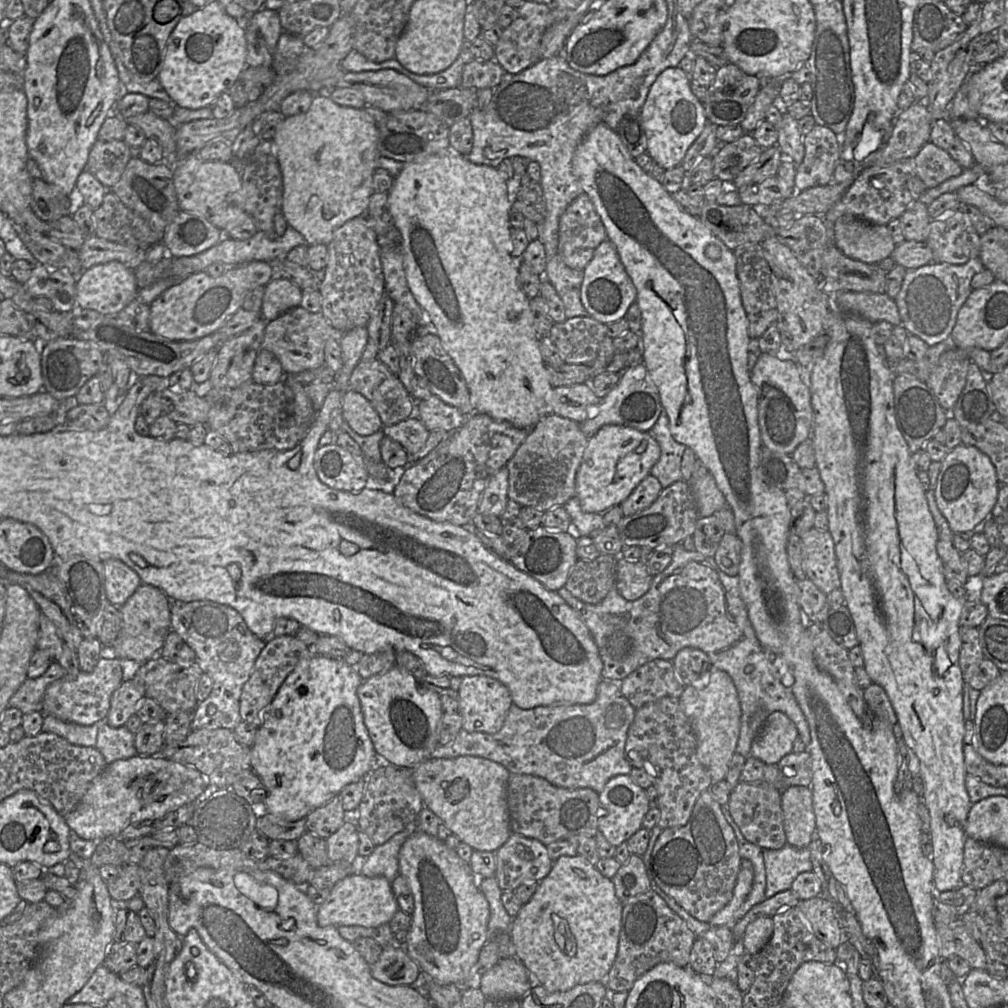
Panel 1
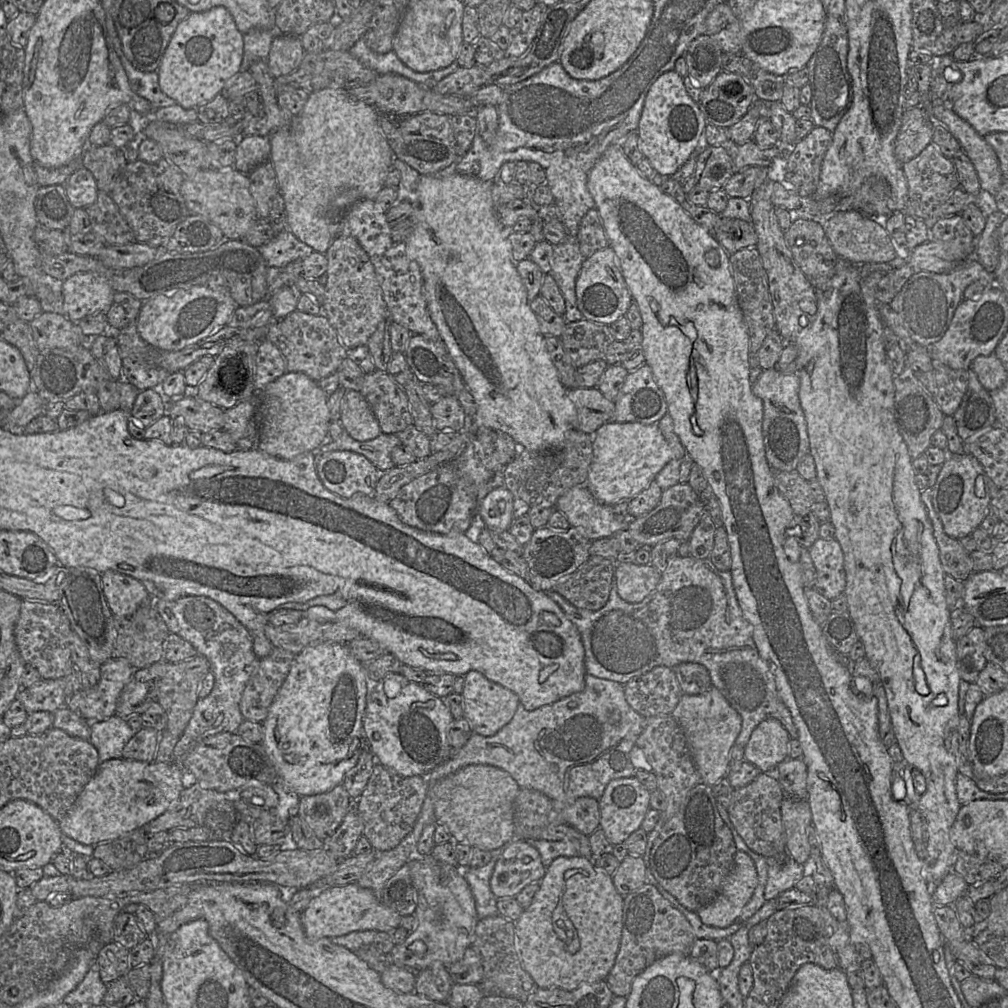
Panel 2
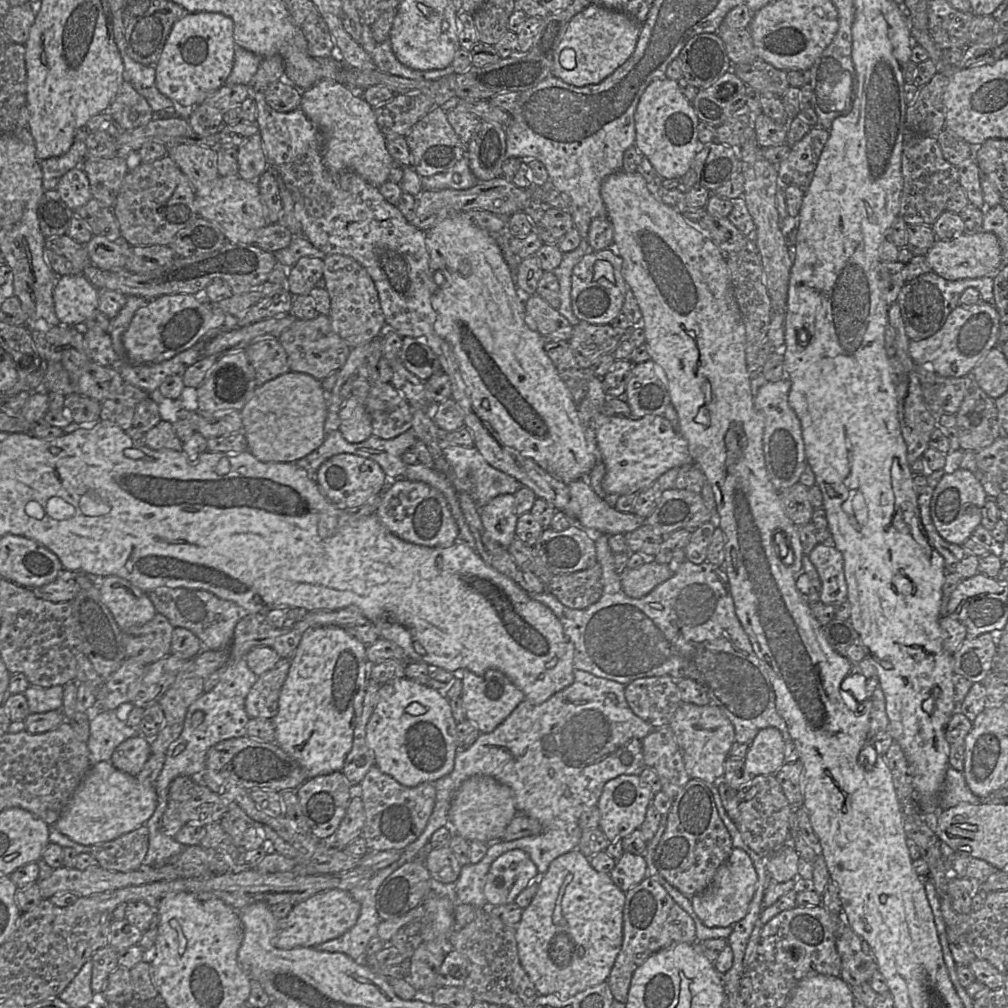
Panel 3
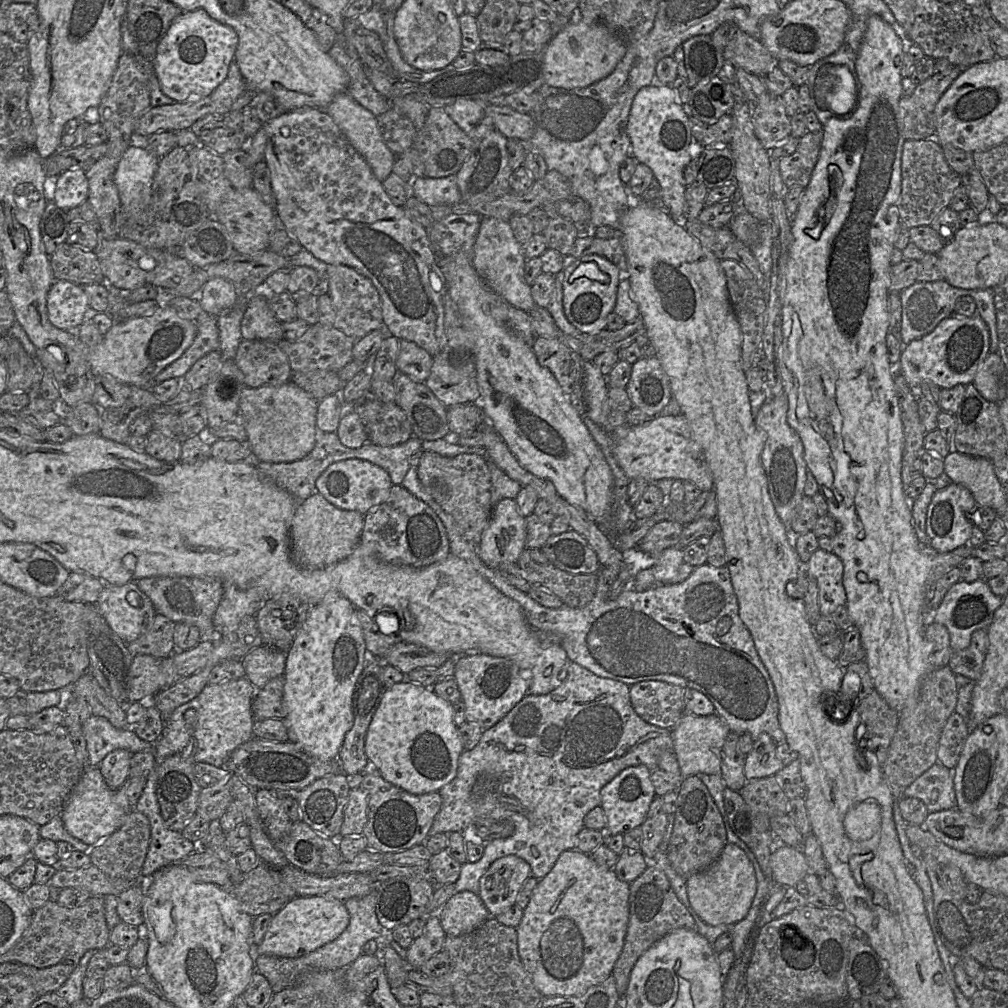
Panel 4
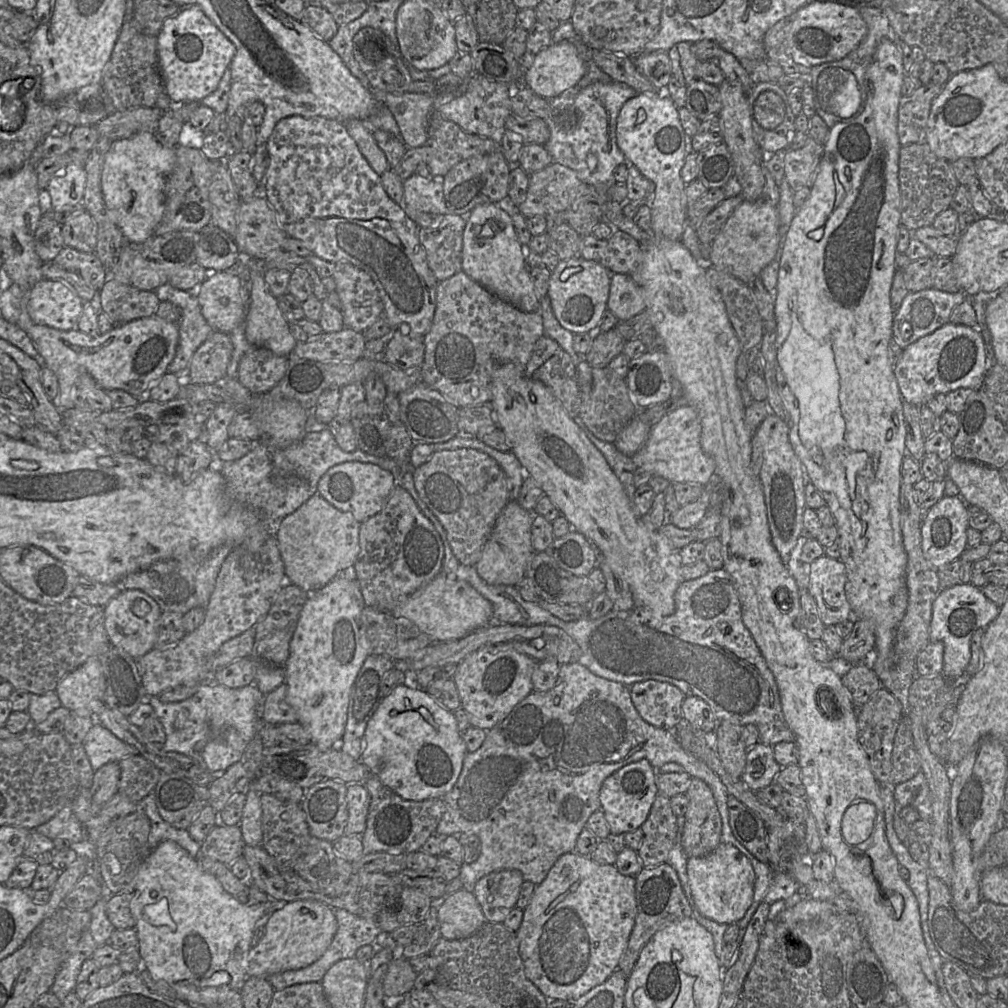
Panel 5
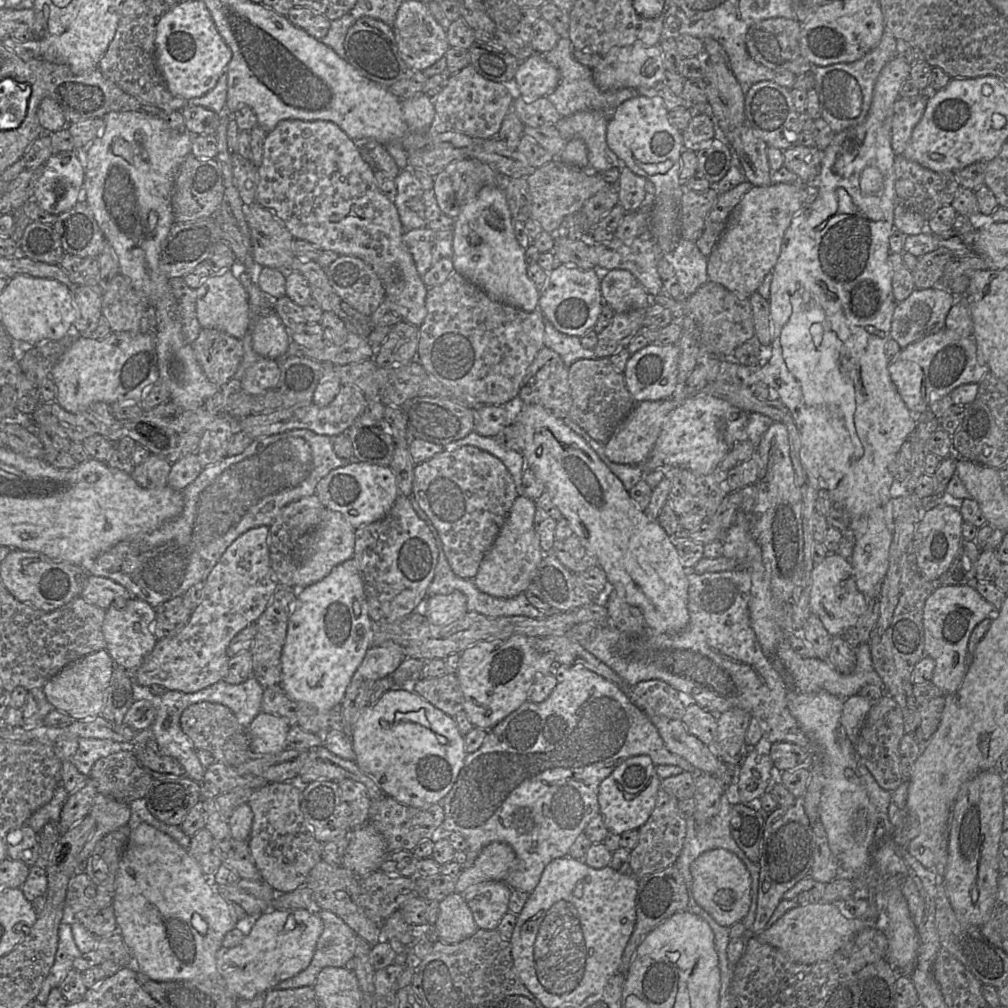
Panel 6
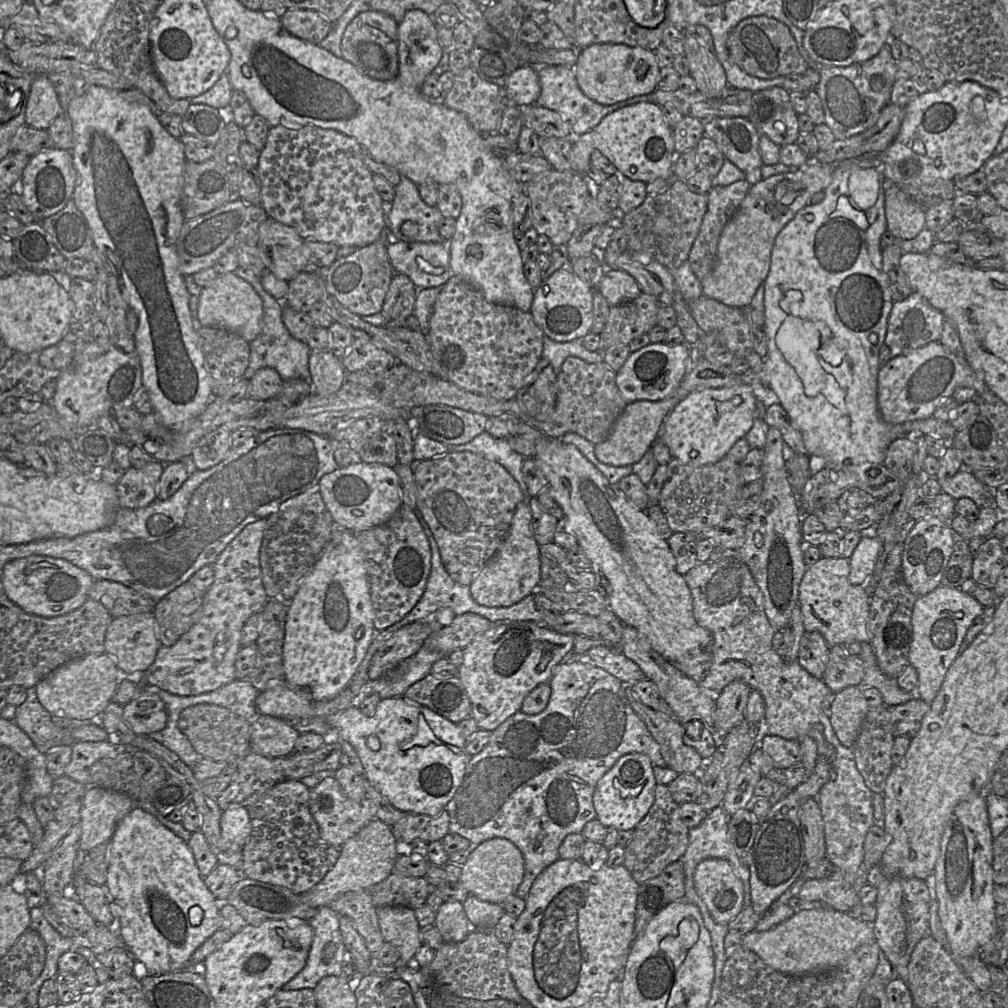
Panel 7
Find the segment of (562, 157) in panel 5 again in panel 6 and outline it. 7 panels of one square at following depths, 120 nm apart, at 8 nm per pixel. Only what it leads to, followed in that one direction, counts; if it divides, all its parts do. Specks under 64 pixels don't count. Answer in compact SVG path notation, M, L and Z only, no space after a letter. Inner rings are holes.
M600 110L580 111L568 117L561 117L555 124L566 140L582 139L588 150L589 170L599 173L611 168L622 170L625 163L608 147L606 130L609 114Z

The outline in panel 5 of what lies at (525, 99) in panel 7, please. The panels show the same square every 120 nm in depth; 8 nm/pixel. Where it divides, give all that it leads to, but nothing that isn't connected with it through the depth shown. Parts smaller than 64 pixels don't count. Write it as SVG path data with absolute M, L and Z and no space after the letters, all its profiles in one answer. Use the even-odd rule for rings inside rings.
M572 42L551 43L532 57L531 65L524 73L524 84L538 96L549 100L574 88L585 75L586 70L586 63Z

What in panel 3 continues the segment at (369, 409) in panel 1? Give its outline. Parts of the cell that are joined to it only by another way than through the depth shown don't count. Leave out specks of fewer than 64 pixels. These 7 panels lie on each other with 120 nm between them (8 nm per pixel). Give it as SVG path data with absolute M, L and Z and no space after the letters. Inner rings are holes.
M350 395L339 410L339 430L349 443L360 443L372 435L370 414L365 402L354 395Z

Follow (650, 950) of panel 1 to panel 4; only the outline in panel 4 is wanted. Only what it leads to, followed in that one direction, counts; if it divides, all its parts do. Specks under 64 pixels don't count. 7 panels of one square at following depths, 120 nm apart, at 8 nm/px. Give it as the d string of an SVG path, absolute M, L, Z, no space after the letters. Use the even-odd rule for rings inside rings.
M650 863L645 871L630 883L629 890L628 928L622 952L612 971L621 998L627 990L634 965L652 945L675 929L695 929L694 919L676 896L665 873L656 865Z

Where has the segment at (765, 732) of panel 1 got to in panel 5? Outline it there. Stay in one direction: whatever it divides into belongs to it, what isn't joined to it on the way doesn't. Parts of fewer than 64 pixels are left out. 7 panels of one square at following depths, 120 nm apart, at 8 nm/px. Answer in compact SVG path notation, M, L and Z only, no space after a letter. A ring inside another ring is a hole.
M758 742L747 748L746 765L740 779L750 790L757 791L775 782L780 770L772 746Z

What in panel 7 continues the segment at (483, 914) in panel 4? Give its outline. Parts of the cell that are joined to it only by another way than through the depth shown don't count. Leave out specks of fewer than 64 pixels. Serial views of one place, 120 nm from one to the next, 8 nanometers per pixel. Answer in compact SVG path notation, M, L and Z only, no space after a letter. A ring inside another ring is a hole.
M443 902L436 918L435 927L445 943L459 943L473 930L462 902Z

